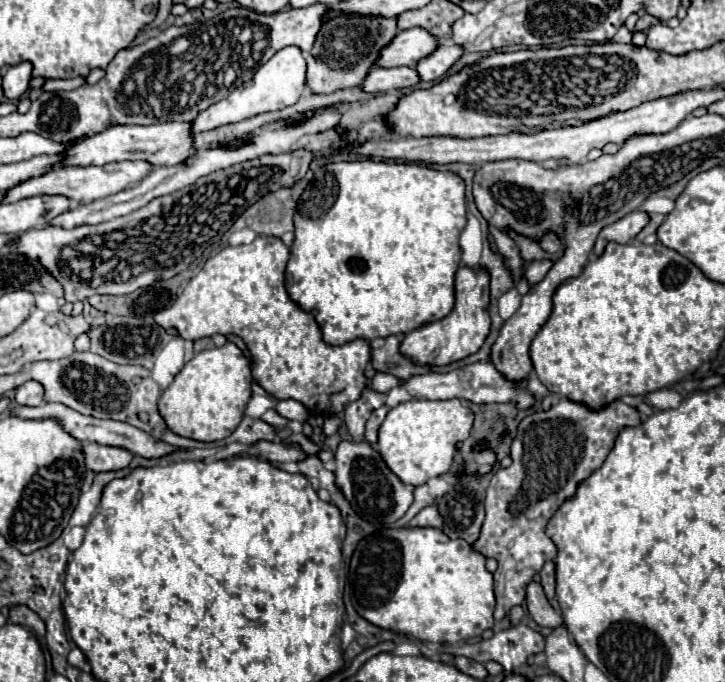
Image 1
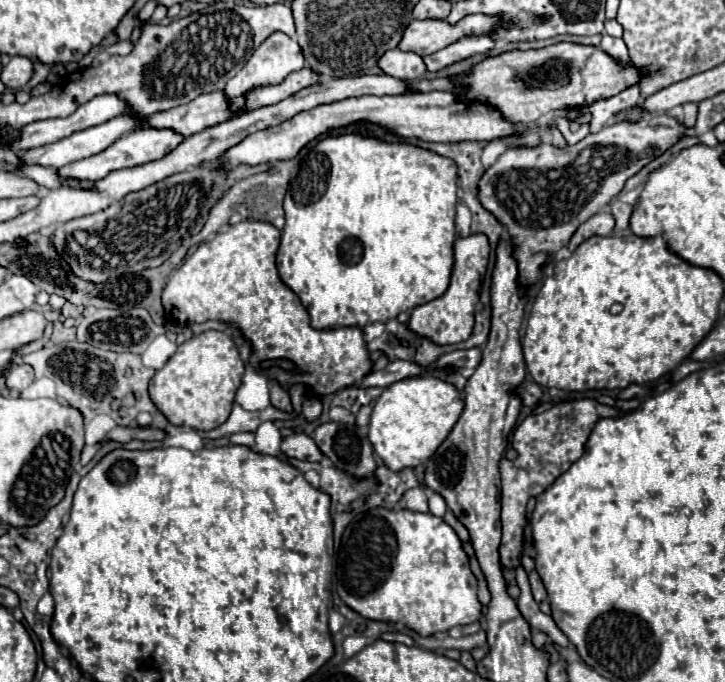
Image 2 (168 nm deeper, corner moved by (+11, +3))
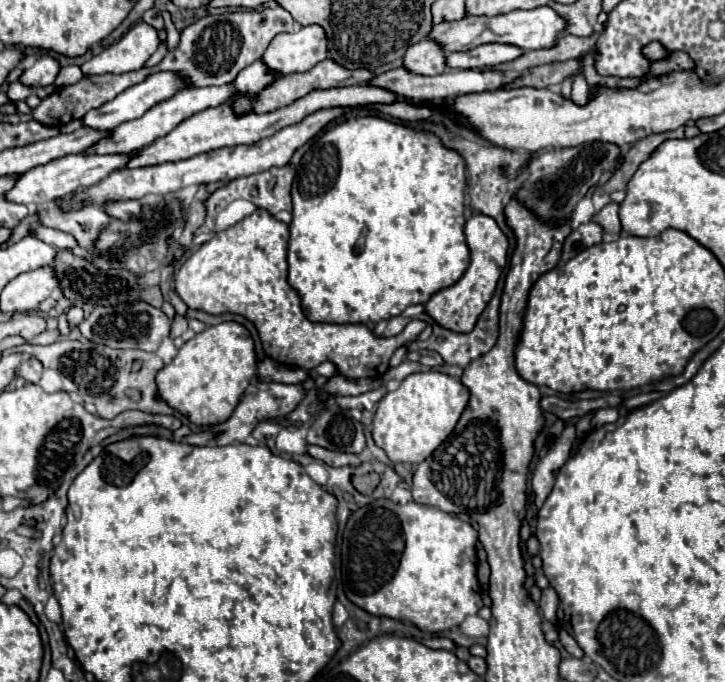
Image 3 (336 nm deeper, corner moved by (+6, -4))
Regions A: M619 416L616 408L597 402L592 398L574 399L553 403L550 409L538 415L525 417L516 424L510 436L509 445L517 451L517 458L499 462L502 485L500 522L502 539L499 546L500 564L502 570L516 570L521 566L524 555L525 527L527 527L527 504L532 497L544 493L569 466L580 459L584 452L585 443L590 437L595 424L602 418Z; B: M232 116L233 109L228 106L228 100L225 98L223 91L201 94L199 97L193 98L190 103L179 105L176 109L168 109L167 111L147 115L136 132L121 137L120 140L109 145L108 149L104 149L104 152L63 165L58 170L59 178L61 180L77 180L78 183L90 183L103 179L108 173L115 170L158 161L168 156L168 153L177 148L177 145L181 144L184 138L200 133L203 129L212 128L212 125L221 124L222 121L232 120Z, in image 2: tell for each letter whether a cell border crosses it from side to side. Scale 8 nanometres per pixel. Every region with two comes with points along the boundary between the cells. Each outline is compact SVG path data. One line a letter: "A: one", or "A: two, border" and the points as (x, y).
A: one
B: two, border (140, 128), (147, 126), (158, 129), (170, 128), (179, 133), (183, 138)

